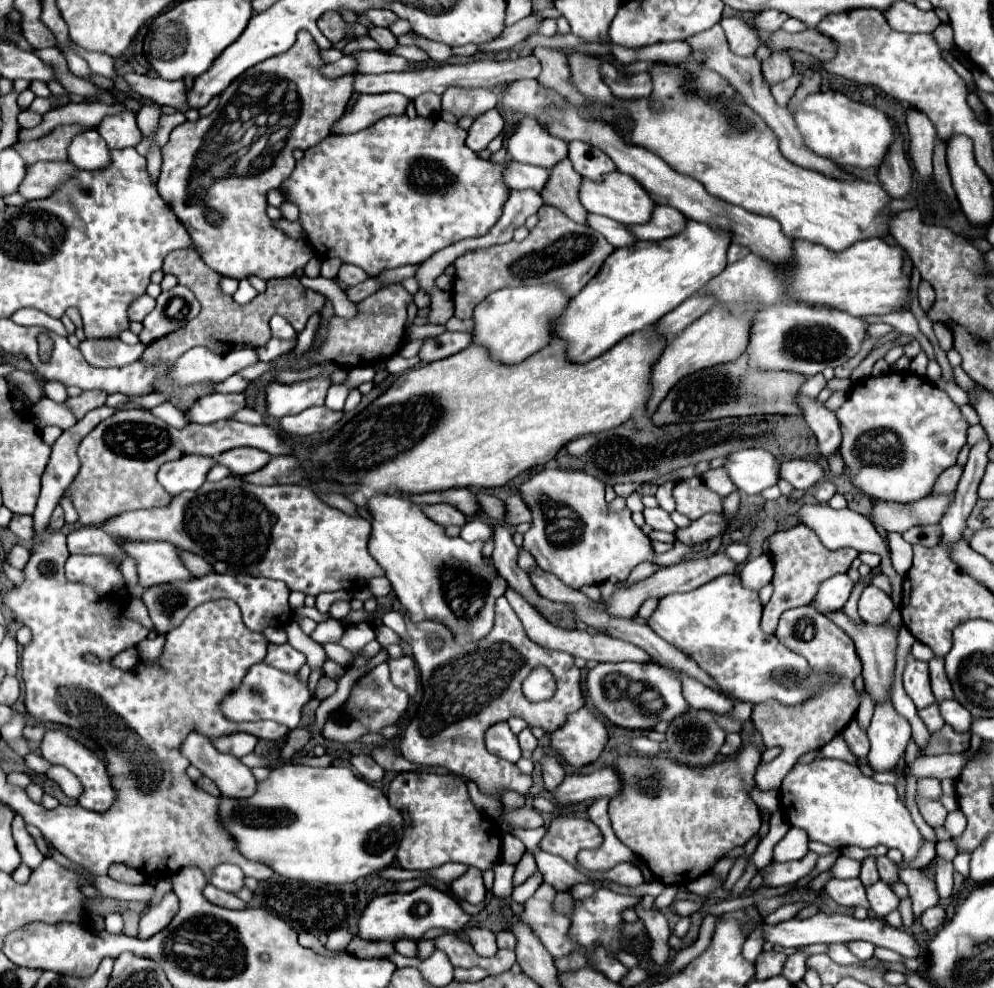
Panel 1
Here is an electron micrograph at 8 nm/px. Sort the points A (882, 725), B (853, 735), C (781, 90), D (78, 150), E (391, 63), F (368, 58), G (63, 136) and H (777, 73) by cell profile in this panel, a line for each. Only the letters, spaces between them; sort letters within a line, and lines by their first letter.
A
B
C
D
E F
G
H

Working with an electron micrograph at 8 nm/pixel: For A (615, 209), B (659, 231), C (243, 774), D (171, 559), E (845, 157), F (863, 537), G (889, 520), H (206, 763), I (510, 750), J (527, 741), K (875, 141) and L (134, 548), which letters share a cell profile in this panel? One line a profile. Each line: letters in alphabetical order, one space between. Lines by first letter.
A
B
C H
D L
E K
F
G
I
J

